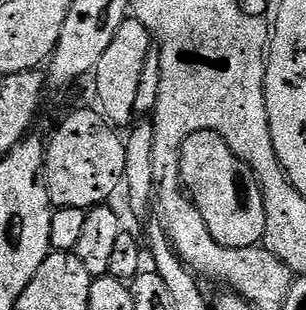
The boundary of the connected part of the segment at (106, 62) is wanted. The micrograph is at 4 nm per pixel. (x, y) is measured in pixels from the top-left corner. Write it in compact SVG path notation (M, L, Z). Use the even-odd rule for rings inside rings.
M125 18L122 26L118 26L118 34L114 34L106 54L98 58L98 66L94 73L96 96L100 99L99 111L103 113L109 124L128 126L133 123L137 115L134 110L134 101L138 95L138 82L142 79L146 58L152 51L154 51L154 37L148 27L141 20Z

